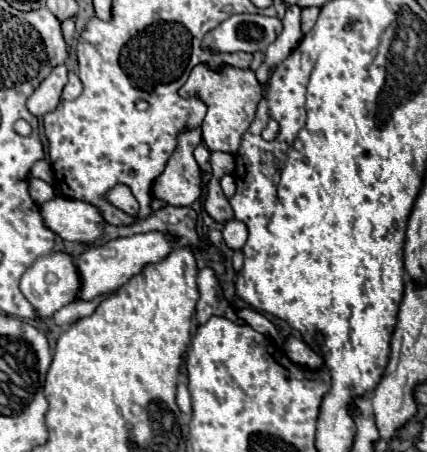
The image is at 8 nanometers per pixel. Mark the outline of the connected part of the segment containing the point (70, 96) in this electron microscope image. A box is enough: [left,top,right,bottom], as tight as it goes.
[62,72,82,100]

